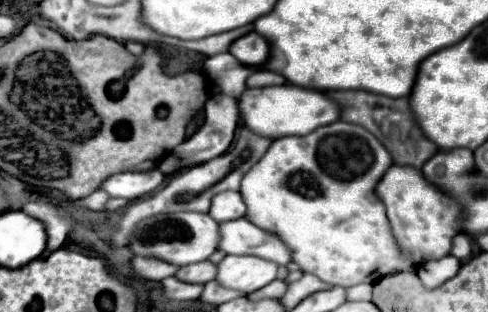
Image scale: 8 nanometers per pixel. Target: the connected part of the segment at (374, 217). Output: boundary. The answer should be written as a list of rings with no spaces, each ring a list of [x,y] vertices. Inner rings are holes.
[[[335,121],[331,125],[325,125],[325,127],[319,127],[315,129],[313,133],[309,135],[303,135],[303,137],[281,137],[277,141],[271,143],[269,151],[249,169],[249,173],[243,177],[243,183],[241,183],[241,197],[247,205],[247,213],[245,213],[245,219],[251,221],[253,225],[257,225],[259,229],[279,237],[285,247],[291,251],[291,259],[295,265],[299,265],[299,269],[303,273],[311,273],[311,275],[317,275],[321,281],[329,283],[329,285],[337,285],[337,287],[353,287],[353,285],[359,285],[359,283],[377,283],[377,279],[385,277],[385,275],[391,275],[391,273],[399,273],[399,271],[407,271],[407,273],[413,273],[415,271],[415,265],[407,259],[405,253],[401,253],[399,249],[399,243],[397,239],[393,237],[393,231],[391,231],[391,225],[389,225],[389,219],[385,215],[385,205],[381,203],[381,199],[375,195],[375,185],[377,181],[383,177],[383,173],[389,169],[393,161],[389,159],[389,153],[385,153],[385,147],[369,133],[365,131],[363,127],[359,125],[351,125],[351,123],[345,123],[345,121]]]

